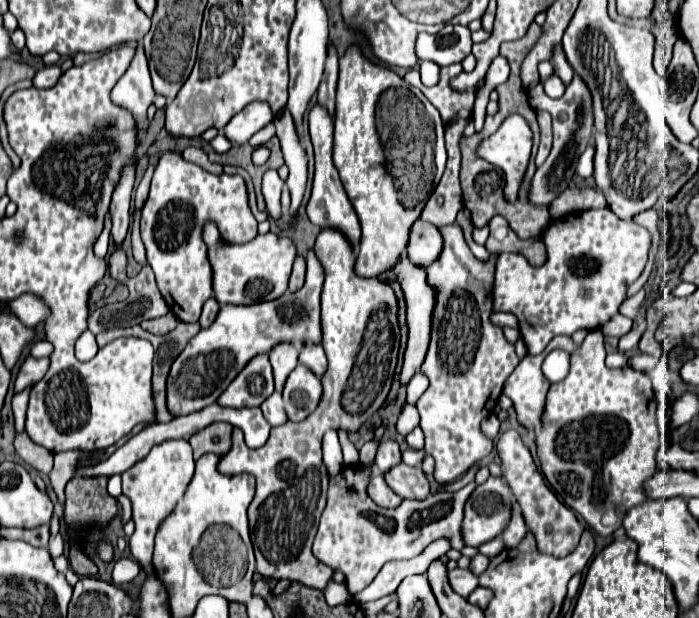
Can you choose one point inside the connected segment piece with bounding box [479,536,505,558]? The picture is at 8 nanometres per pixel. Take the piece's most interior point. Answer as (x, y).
(490, 549)

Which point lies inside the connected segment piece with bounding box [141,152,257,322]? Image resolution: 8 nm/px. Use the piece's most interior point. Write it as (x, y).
(172, 218)

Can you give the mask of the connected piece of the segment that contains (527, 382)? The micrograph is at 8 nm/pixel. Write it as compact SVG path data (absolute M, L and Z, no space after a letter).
M555 336L555 338L549 342L549 346L547 346L539 356L525 356L525 358L519 362L519 366L515 368L515 372L507 378L505 386L503 386L503 394L511 398L519 424L521 424L523 428L527 428L527 430L533 430L533 428L537 428L537 424L541 424L541 416L543 416L543 408L545 408L545 396L547 396L549 386L551 386L551 382L549 382L549 380L545 378L545 374L541 372L541 364L543 364L545 356L547 356L551 350L555 350L555 348L561 348L561 350L573 354L573 352L577 352L579 344L573 344L573 338L571 338L571 336Z

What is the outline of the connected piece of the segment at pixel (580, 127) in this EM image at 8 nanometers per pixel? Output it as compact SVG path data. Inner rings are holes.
M573 76L571 84L567 86L567 92L559 100L549 100L549 96L545 96L543 84L533 86L529 90L529 104L535 110L547 110L553 116L553 134L555 134L553 148L543 166L537 168L529 188L529 202L533 206L549 206L563 190L571 186L577 160L589 144L589 138L593 134L593 98L589 96L587 84L581 82L581 76Z

